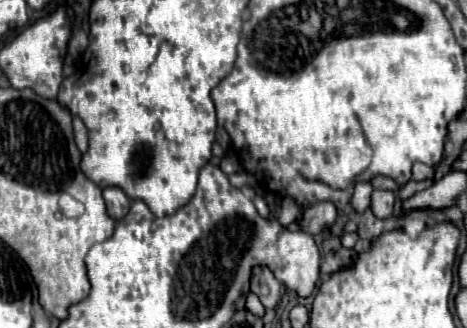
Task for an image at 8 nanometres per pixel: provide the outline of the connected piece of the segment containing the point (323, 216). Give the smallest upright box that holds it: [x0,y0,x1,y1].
[302,200,338,234]

